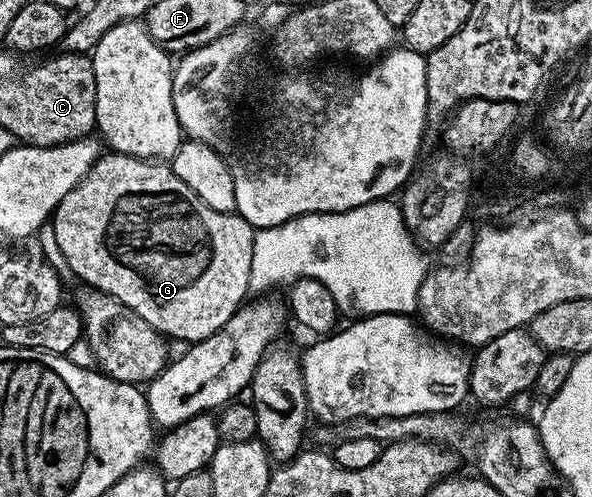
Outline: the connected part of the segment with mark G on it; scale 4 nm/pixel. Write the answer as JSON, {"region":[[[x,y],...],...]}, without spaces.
{"region":[[[104,152],[85,176],[61,199],[59,206],[55,208],[53,214],[53,224],[56,231],[57,244],[61,247],[61,252],[65,255],[68,267],[72,274],[79,276],[83,280],[84,286],[99,289],[102,293],[107,293],[113,299],[117,299],[125,307],[129,307],[149,327],[153,327],[158,333],[163,334],[168,339],[183,341],[182,343],[194,343],[204,341],[209,335],[216,333],[223,324],[231,318],[235,312],[244,304],[248,296],[248,285],[250,283],[250,260],[253,259],[254,237],[256,230],[251,228],[249,222],[244,217],[235,213],[222,213],[213,211],[213,207],[205,207],[197,195],[185,183],[181,183],[179,176],[171,169],[170,164],[158,161],[142,161],[139,157],[130,157],[120,153]]]}

